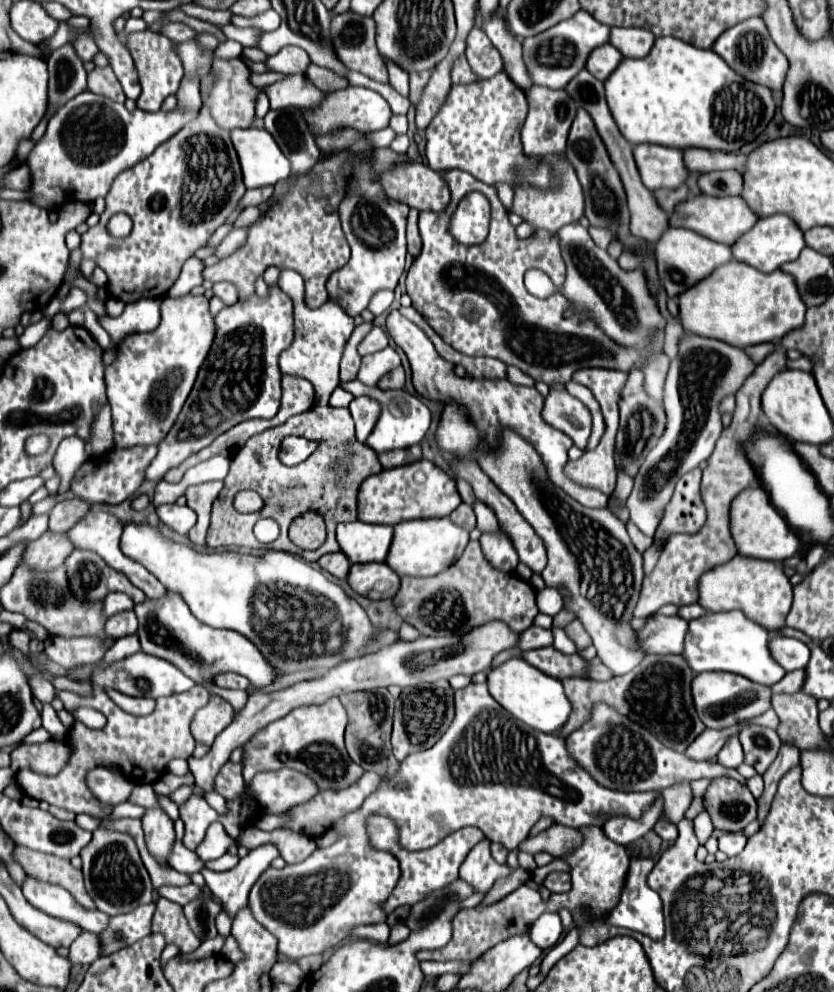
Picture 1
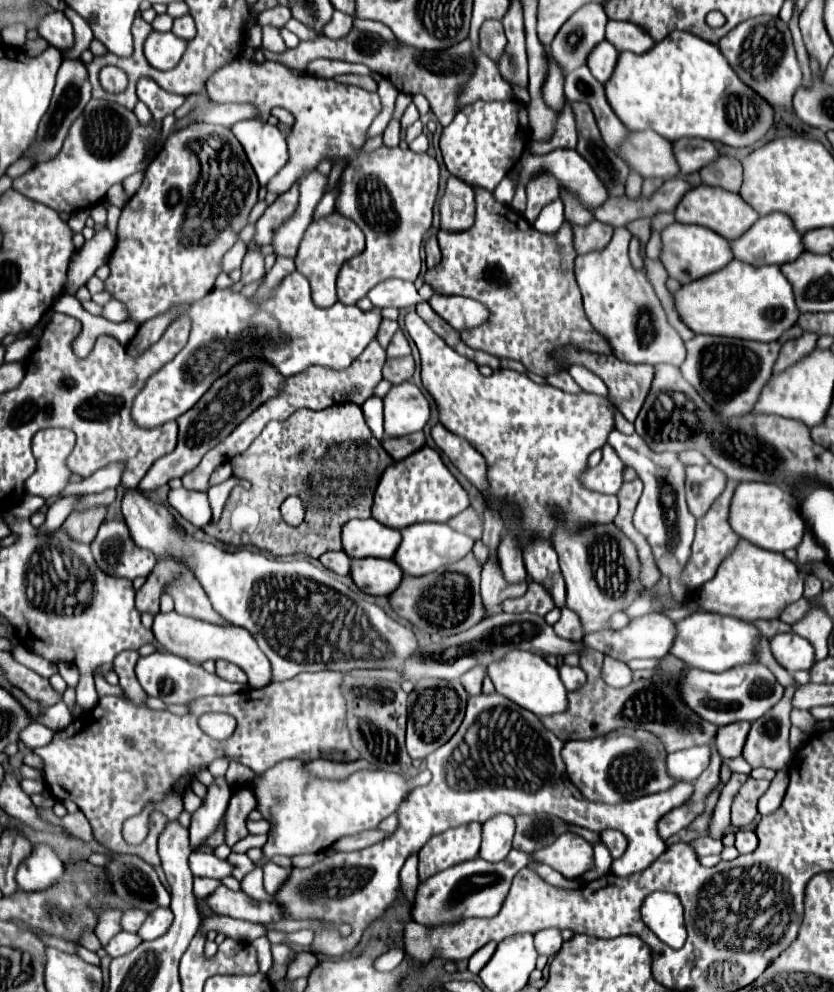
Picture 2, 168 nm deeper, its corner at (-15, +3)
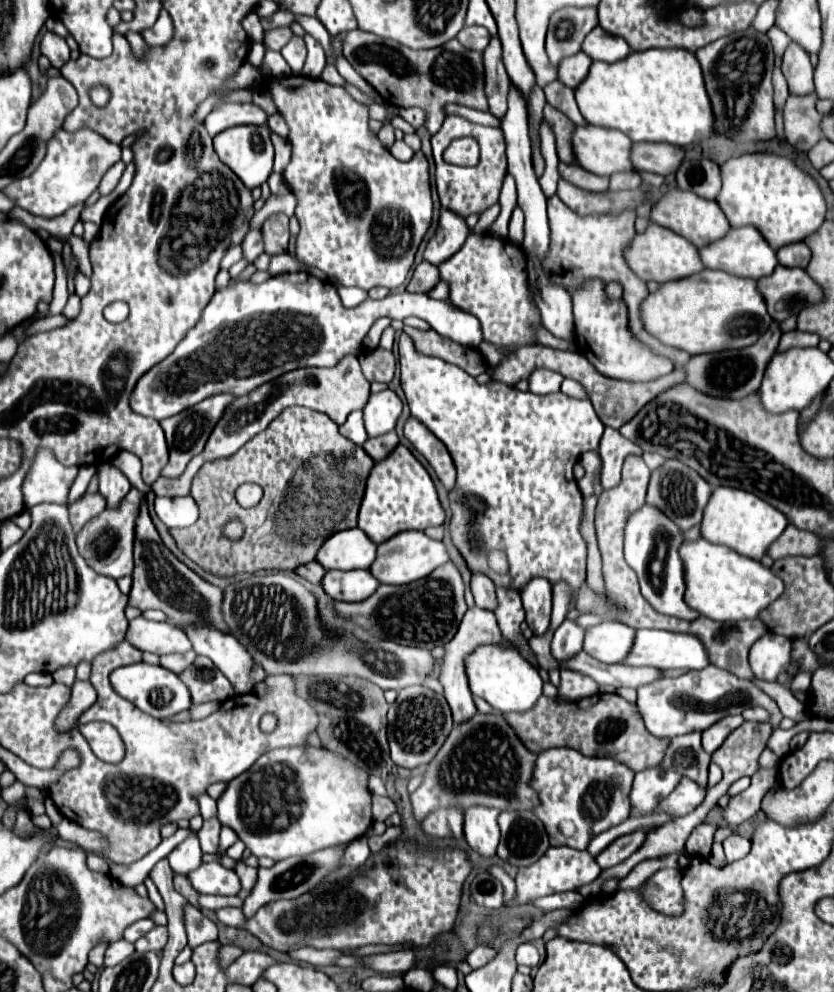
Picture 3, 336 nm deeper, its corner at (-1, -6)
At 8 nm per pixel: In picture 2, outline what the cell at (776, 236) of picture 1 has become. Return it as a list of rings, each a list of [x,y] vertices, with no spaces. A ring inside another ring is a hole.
[[[770,213],[766,217],[760,217],[740,239],[734,239],[730,245],[734,257],[750,265],[784,265],[804,253],[802,235],[792,225],[792,219],[784,213]]]

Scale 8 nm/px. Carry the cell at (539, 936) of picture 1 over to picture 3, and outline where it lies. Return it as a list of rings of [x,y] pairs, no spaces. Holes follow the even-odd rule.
[[[528,942],[526,944],[520,944],[518,950],[516,950],[516,962],[518,964],[524,964],[524,966],[530,966],[530,968],[538,966],[538,962],[540,962],[538,950],[532,944],[528,944]]]

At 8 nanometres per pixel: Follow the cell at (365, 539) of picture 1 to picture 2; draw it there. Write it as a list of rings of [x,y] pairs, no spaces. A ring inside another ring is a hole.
[[[352,519],[342,527],[344,551],[352,557],[384,557],[392,559],[402,535],[398,529],[390,529],[376,519]]]

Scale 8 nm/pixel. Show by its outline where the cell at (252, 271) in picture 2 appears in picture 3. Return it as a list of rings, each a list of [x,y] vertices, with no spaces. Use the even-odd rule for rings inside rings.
[[[254,228],[254,230],[250,230],[250,232],[246,234],[246,238],[244,238],[244,242],[242,242],[242,248],[244,248],[244,258],[246,258],[248,262],[256,260],[256,258],[264,252],[260,228]]]

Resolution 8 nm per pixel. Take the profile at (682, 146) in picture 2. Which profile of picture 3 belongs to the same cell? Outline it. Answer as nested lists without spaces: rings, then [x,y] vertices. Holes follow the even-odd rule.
[[[634,144],[630,152],[630,160],[634,160],[636,170],[654,172],[654,174],[670,174],[676,172],[684,158],[684,150],[672,144]]]

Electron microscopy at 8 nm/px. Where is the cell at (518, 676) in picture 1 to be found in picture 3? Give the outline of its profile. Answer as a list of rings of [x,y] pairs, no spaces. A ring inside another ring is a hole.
[[[482,644],[474,654],[466,656],[466,678],[470,692],[484,698],[498,712],[524,712],[530,710],[542,696],[542,678],[538,670],[522,660],[520,652],[512,648],[498,648],[498,644]]]

